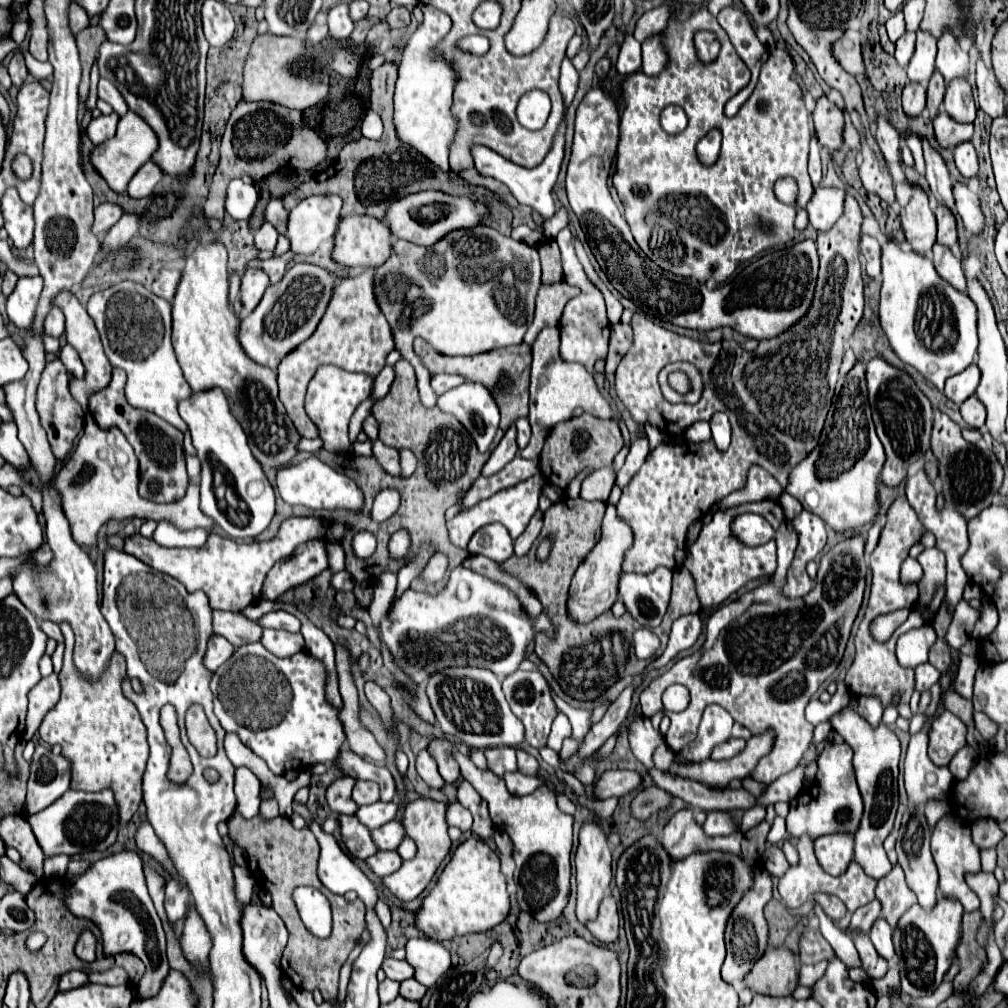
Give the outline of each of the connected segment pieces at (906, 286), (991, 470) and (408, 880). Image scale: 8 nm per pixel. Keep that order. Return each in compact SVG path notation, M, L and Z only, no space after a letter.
M888 240L882 246L882 292L880 292L880 324L884 334L888 336L890 348L904 362L914 366L928 382L932 382L938 390L944 390L944 380L962 372L972 364L978 348L976 334L976 308L974 302L950 288L934 270L934 264L926 256L918 256L916 252L902 252L894 240Z
M934 410L934 430L930 448L938 460L938 478L942 480L944 500L950 506L954 506L966 520L970 520L978 512L982 512L982 508L992 504L992 498L1000 490L1004 480L1004 468L994 452L986 452L984 456L978 448L968 444L960 434L960 426L940 410Z
M416 798L414 802L408 802L404 806L404 816L400 822L404 826L404 834L416 842L418 850L412 860L404 860L402 866L394 874L382 880L382 884L392 892L392 896L396 896L402 902L410 902L424 892L424 888L434 878L440 862L446 858L452 846L448 836L448 824L446 824L446 808L448 808L446 802L438 802L430 798Z

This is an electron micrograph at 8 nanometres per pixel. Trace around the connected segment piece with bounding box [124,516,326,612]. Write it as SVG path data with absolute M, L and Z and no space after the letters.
M286 518L280 524L278 534L268 542L252 542L252 544L238 544L226 536L210 534L210 540L206 542L206 548L162 548L160 544L154 544L152 538L144 538L140 534L134 534L126 538L124 550L144 564L152 566L158 572L164 572L178 582L186 586L188 592L202 590L210 598L212 610L232 610L240 612L248 604L252 604L260 596L262 582L266 574L272 570L272 566L278 560L284 560L286 556L292 556L292 552L310 540L324 538L326 534L326 522L318 518Z

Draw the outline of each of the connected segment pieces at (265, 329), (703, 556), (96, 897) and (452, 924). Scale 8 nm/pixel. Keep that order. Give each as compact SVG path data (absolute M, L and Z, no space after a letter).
M296 264L292 266L284 278L268 286L260 304L254 308L252 314L242 318L238 342L244 352L258 364L276 370L282 356L294 350L294 346L302 344L310 334L316 330L326 304L330 300L330 292L334 288L332 274L314 264Z
M762 500L762 502L752 502L752 504L742 504L742 506L736 506L732 510L726 510L726 512L716 512L712 522L706 524L702 528L702 532L698 534L698 538L688 546L686 550L686 558L684 558L684 566L690 570L690 574L694 576L694 582L696 582L696 594L700 598L700 604L704 608L716 608L720 606L730 594L734 594L738 588L742 588L748 580L754 580L754 578L766 578L766 576L772 576L774 570L776 570L776 542L774 538L768 540L766 544L760 544L760 546L746 546L742 544L734 534L732 534L732 528L730 528L730 522L740 516L740 514L746 514L746 512L752 512L752 514L760 514L762 518L766 518L774 530L780 528L780 524L786 520L784 512L782 512L782 506L774 500Z
M120 852L108 858L102 858L90 864L82 874L66 878L62 884L66 888L64 904L76 918L92 920L102 932L102 950L104 956L114 954L134 954L145 965L145 973L134 988L137 998L152 998L161 989L164 978L168 976L166 960L166 934L162 920L154 910L152 898L146 888L142 862L136 852Z
M468 838L456 848L452 860L442 870L438 884L424 898L422 908L416 914L416 924L428 938L440 942L470 932L488 932L508 916L508 910L510 898L506 892L506 878L500 870L498 854L490 850L486 842Z

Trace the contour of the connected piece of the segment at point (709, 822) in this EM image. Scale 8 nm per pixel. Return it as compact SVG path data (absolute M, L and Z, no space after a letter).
M708 812L704 822L704 832L708 836L728 836L738 830L738 824L724 812Z

